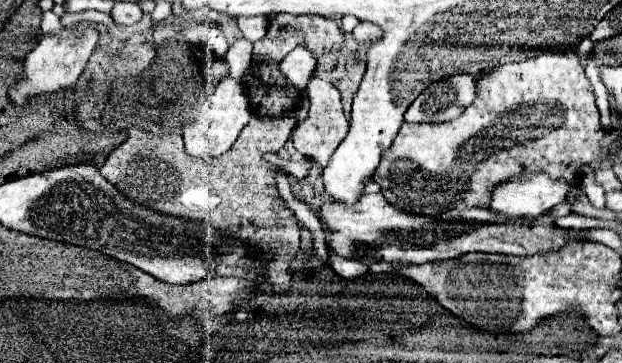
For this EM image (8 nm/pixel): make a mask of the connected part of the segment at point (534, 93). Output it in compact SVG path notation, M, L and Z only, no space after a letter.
M573 51L547 53L519 63L505 63L491 75L477 81L475 101L449 123L403 123L389 151L383 153L373 181L381 185L385 199L403 213L441 215L447 209L487 207L493 189L511 179L521 179L525 171L547 173L553 181L563 179L571 187L581 183L581 165L599 163L603 131L593 87Z

